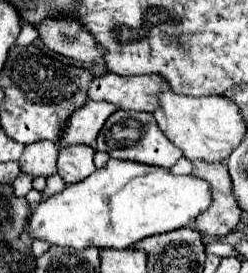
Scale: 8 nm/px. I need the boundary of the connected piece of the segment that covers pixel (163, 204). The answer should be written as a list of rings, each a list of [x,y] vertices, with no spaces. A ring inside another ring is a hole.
[[[111,159],[107,167],[97,169],[87,179],[75,185],[67,185],[61,193],[41,201],[31,211],[29,237],[47,241],[49,245],[61,245],[61,247],[71,247],[71,249],[87,249],[87,247],[127,249],[145,237],[175,231],[175,229],[189,225],[209,205],[211,205],[211,191],[209,191],[207,181],[201,181],[193,175],[177,177],[161,167],[149,167],[141,163]]]

